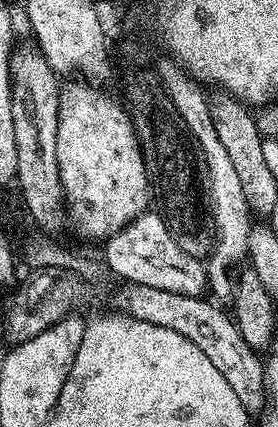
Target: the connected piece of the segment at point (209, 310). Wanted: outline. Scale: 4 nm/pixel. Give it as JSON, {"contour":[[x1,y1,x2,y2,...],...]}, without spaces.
{"contour":[[135,282,123,283,122,288,113,293,113,307,132,319,144,320,145,323,158,327,170,328,184,337,192,338,192,344,206,352,206,356,218,366,218,372,228,381,234,393,243,395,250,386,262,386,261,357,246,343,240,346,238,327,234,320,219,305,204,301,203,297,188,297,180,293,166,292,163,289,138,285]]}

